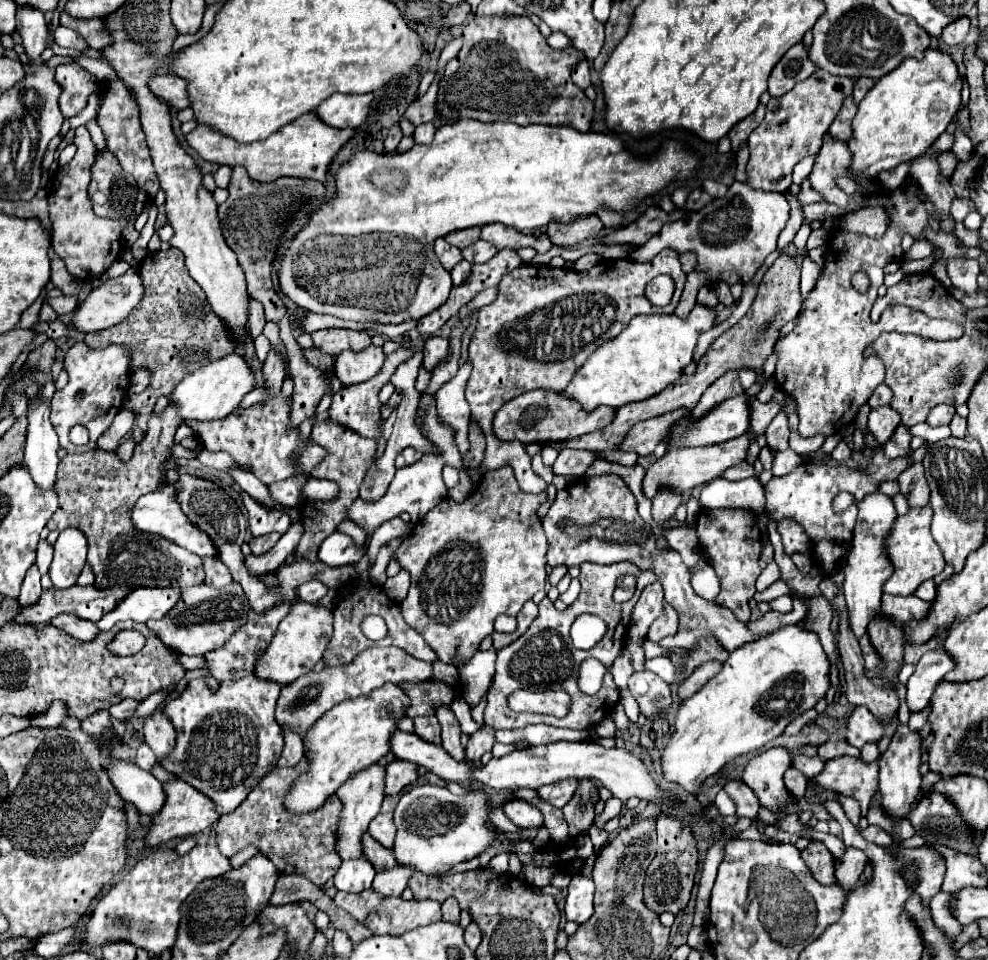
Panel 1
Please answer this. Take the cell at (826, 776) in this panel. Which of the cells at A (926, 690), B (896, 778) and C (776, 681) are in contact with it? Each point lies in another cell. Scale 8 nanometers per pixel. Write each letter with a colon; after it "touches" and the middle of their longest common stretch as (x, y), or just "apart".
A: apart
B: touches (878, 778)
C: apart

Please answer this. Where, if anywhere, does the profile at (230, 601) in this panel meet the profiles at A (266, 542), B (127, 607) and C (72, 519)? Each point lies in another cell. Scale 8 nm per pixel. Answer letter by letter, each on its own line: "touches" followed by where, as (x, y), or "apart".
A: apart
B: touches (168, 611)
C: touches (192, 586)

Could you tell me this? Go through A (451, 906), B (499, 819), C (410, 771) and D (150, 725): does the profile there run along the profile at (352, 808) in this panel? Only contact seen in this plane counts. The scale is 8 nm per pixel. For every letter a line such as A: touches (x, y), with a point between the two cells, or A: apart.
A: apart
B: apart
C: touches (384, 780)
D: apart

